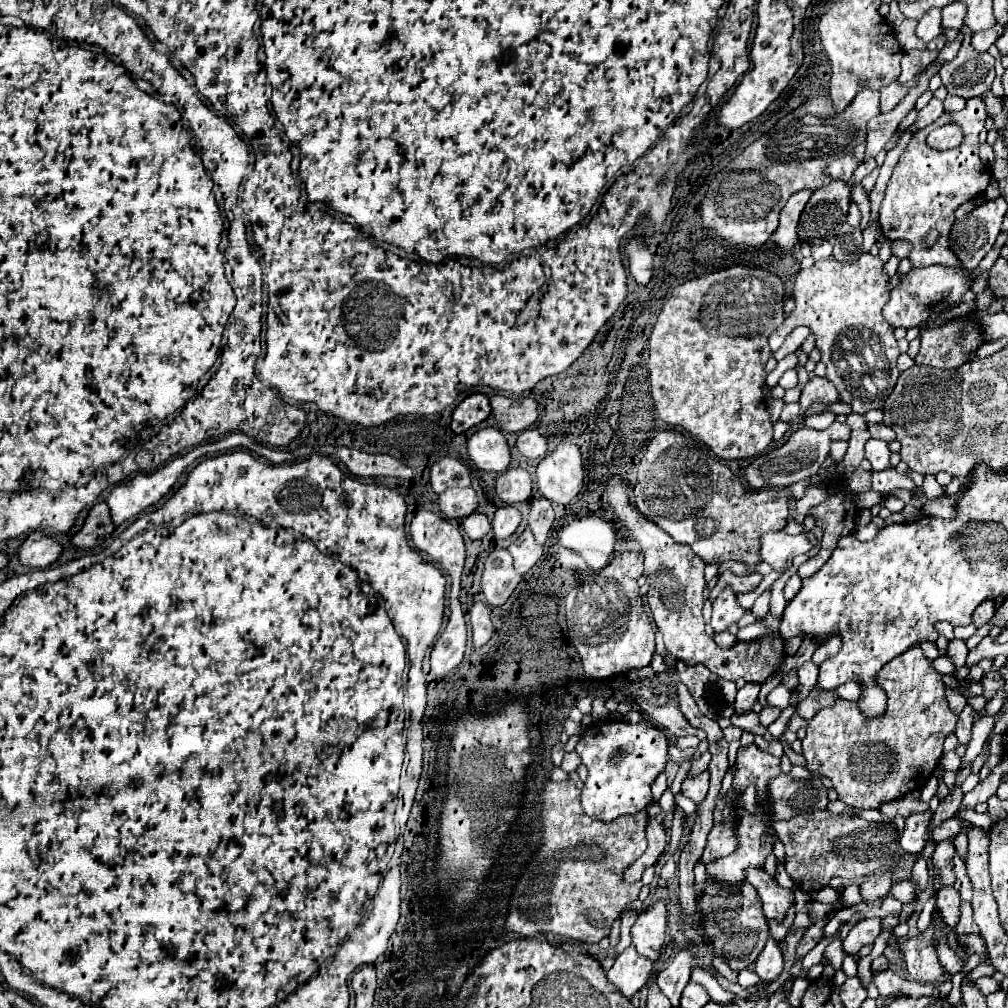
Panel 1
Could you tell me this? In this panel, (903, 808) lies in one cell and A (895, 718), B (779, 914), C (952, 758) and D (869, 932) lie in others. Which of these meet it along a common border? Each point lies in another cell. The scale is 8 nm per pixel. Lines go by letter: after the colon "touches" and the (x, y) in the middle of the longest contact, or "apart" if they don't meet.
A: touches (893, 800)
B: apart
C: apart
D: apart

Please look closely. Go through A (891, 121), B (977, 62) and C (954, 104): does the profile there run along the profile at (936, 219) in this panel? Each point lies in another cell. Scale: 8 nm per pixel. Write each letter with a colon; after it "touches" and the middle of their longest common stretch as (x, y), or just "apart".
A: apart
B: touches (974, 97)
C: touches (959, 110)

